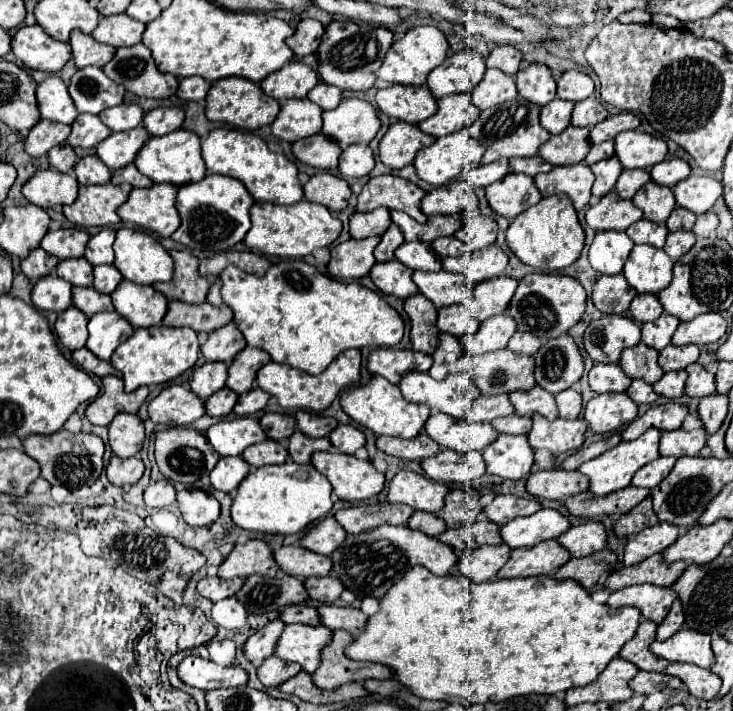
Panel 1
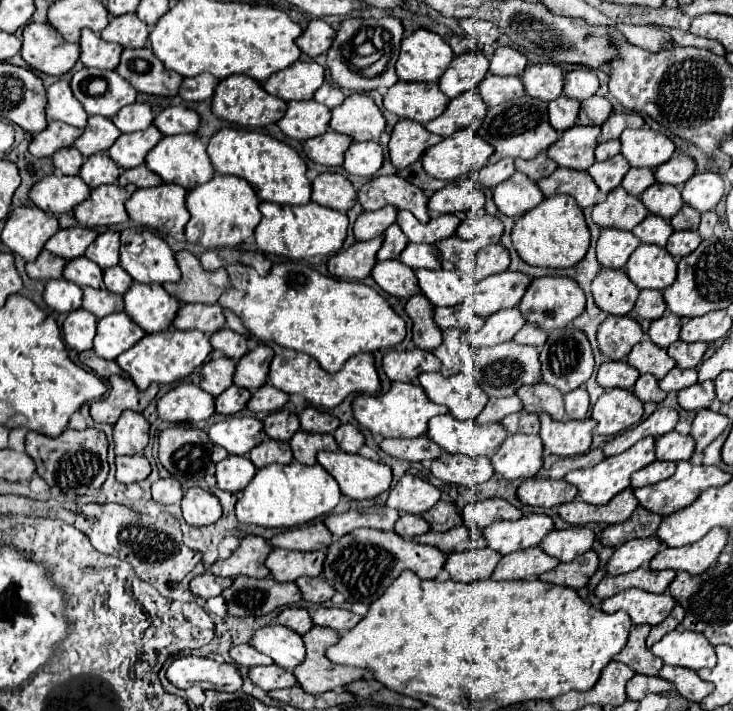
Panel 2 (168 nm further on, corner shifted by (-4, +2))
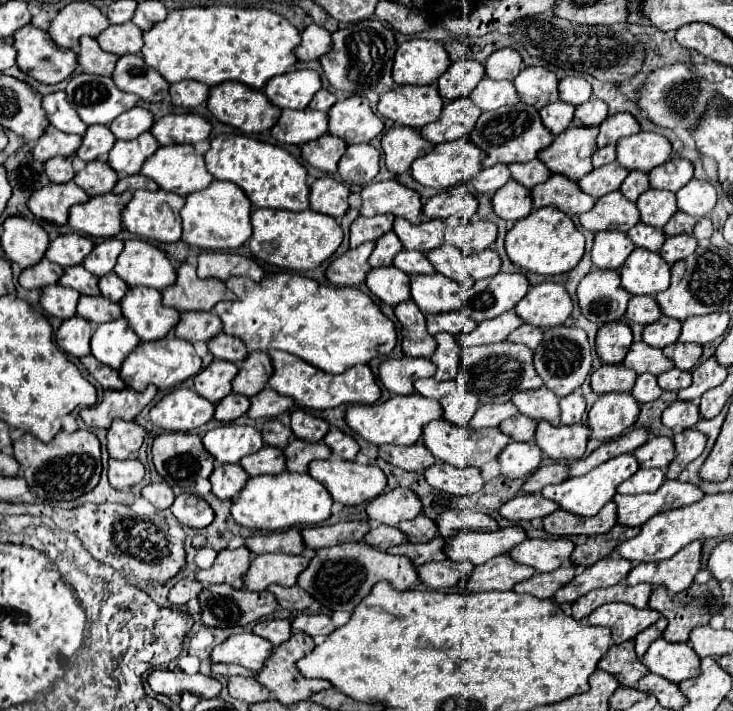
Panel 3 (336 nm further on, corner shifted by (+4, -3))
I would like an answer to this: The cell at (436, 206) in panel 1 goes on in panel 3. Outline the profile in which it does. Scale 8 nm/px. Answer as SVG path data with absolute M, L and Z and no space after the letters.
M456 185L450 187L434 197L430 197L424 205L424 213L430 219L448 219L448 217L458 217L464 223L470 221L470 217L476 213L478 201L476 197L466 189L466 185Z

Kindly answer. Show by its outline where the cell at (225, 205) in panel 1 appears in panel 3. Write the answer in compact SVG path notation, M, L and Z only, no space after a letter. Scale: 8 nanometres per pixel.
M212 181L210 187L186 197L186 205L180 211L184 225L182 241L206 251L234 251L252 235L250 211L252 203L238 185L230 181Z

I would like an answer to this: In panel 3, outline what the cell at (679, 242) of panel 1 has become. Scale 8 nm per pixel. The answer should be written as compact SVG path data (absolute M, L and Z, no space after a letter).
M676 235L668 237L666 243L660 249L660 255L666 259L668 265L674 265L680 259L686 259L696 251L696 239L694 235Z

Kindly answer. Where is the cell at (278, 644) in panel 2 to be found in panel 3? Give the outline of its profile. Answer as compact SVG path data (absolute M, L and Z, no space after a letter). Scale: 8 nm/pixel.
M238 633L216 645L210 659L212 663L236 663L256 673L262 669L262 659L266 659L266 651L270 651L270 647L270 641L254 633Z

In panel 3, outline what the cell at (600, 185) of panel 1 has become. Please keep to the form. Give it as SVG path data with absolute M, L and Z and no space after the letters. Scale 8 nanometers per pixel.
M608 163L608 165L602 165L598 169L592 169L584 179L578 181L580 189L588 195L592 195L594 199L606 195L606 193L612 193L612 191L618 191L622 181L626 179L628 171L618 163Z

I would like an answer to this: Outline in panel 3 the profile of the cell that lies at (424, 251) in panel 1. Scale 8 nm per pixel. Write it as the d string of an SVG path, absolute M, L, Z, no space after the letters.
M402 249L402 251L394 257L394 267L402 269L402 271L408 273L408 275L414 275L414 273L432 275L432 273L436 273L434 267L430 265L430 261L426 259L426 255L424 255L422 251L408 251L408 249Z

